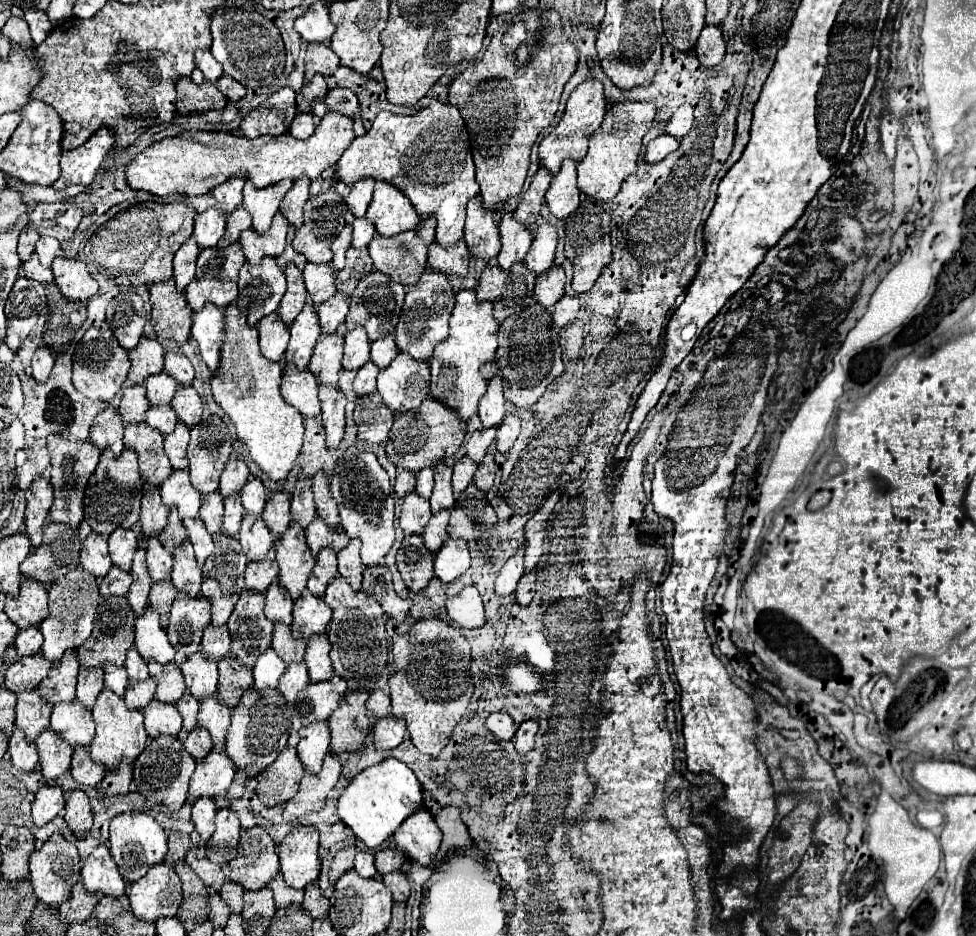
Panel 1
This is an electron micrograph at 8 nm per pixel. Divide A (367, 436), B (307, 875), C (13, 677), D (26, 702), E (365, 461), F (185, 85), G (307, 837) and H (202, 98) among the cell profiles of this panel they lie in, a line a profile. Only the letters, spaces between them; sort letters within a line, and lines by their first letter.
A
B G
C
D
E
F H

